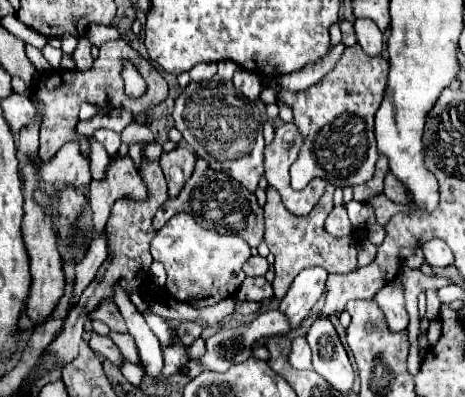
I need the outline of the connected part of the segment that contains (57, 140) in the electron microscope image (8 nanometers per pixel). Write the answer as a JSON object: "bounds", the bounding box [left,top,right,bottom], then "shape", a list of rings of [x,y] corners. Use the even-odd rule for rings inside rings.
{"bounds":[32,40,168,160],"shape":[[[114,40],[100,48],[100,56],[94,60],[94,66],[90,70],[86,70],[86,72],[54,70],[50,74],[44,74],[38,80],[36,88],[32,88],[32,92],[36,92],[38,100],[44,104],[44,120],[42,120],[42,128],[40,128],[40,152],[38,152],[40,158],[52,160],[54,154],[62,148],[62,140],[78,142],[82,156],[90,158],[90,138],[76,132],[78,110],[80,110],[82,102],[90,102],[98,108],[130,108],[132,114],[138,114],[138,112],[146,110],[150,104],[164,102],[168,96],[168,84],[166,84],[164,76],[138,50],[134,50],[130,44],[126,44],[122,40]],[[124,60],[136,64],[138,72],[146,80],[146,94],[142,94],[140,98],[130,98],[124,94],[124,80],[120,74]]]}

